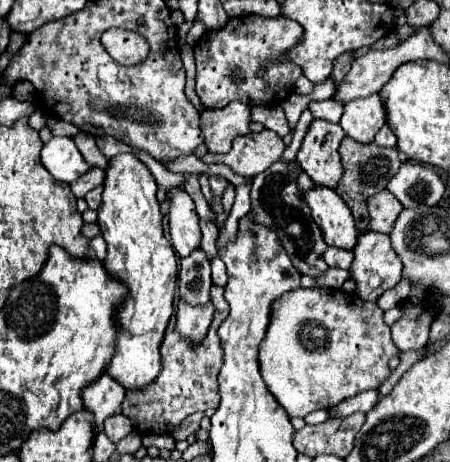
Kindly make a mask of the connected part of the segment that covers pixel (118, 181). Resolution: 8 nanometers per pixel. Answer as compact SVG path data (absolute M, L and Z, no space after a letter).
M121 153L121 155L115 155L111 161L109 161L109 167L107 167L107 171L105 171L105 191L103 191L103 203L101 203L101 207L99 207L99 219L97 219L97 223L99 223L99 227L101 227L101 235L103 235L103 239L105 239L105 243L107 243L107 259L105 259L105 269L107 269L107 273L111 275L111 277L115 277L117 281L121 281L127 289L129 289L129 293L123 297L123 301L121 301L121 305L117 307L119 311L117 311L117 315L115 315L115 319L117 319L117 327L121 329L119 331L119 337L115 339L115 353L113 353L113 359L111 359L111 363L109 363L109 367L107 367L107 375L109 377L113 377L115 381L119 381L127 391L137 391L137 389L145 389L147 385L151 385L155 379L157 379L157 375L161 373L161 357L159 357L159 347L161 347L161 341L163 341L163 337L165 337L165 329L167 329L167 323L169 323L169 319L171 319L171 315L173 315L173 297L175 297L175 281L177 281L177 255L175 255L175 251L171 249L171 241L165 237L165 233L163 233L163 225L161 225L161 209L159 209L159 203L157 203L157 183L155 183L155 179L153 179L153 175L149 173L149 169L135 157L135 155L131 155L131 153Z

